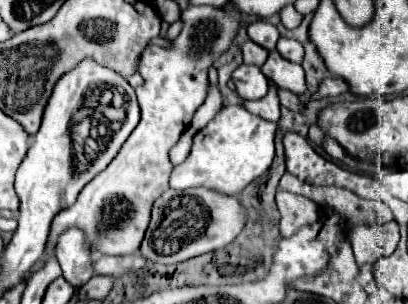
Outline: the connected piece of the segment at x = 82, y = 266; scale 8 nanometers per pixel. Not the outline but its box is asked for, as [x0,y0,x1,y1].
[56,230,94,286]

